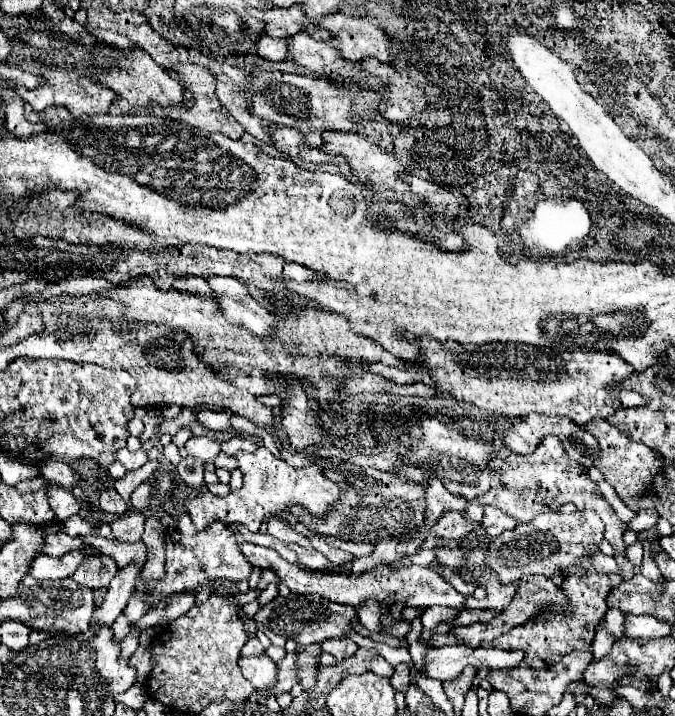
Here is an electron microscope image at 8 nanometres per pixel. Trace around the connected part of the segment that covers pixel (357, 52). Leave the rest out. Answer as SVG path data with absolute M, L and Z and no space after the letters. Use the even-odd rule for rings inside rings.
M339 12L323 16L315 24L339 40L341 56L349 62L359 62L365 56L375 56L381 62L391 58L391 38L381 26L371 24L367 18L353 18Z

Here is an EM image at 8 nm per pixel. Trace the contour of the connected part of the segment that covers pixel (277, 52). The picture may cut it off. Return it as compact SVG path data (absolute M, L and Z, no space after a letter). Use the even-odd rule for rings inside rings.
M261 36L257 40L257 46L259 46L257 48L259 56L273 60L273 62L285 60L289 56L289 48L285 48L285 40L273 40L271 36Z

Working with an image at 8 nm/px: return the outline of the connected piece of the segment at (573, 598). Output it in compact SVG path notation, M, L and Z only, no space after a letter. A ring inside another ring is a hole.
M589 574L589 576L569 576L559 586L567 598L569 608L573 608L569 614L539 614L533 620L521 624L519 628L513 628L509 634L499 636L497 640L489 642L493 648L501 650L523 650L525 662L531 666L533 660L543 660L545 664L557 664L565 654L571 650L591 650L591 642L595 636L595 628L599 620L607 612L607 594L611 592L609 576L607 574Z

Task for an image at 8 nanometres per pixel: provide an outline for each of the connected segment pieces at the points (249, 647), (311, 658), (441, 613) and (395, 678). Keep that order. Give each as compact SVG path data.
M251 636L249 640L247 640L247 644L243 646L243 650L241 650L241 656L261 656L265 650L263 650L263 646L261 646L261 642L257 640L257 636Z
M311 644L311 646L299 646L299 664L301 664L301 684L305 690L313 688L315 684L315 676L317 676L317 664L319 664L319 654L321 654L321 646L319 644Z
M435 607L426 609L421 616L423 628L433 630L442 621L453 619L454 611L458 611L458 608Z
M409 664L395 666L395 674L391 676L391 684L393 684L395 690L401 690L401 692L405 692L409 688L409 684L411 684L411 668L409 668Z

